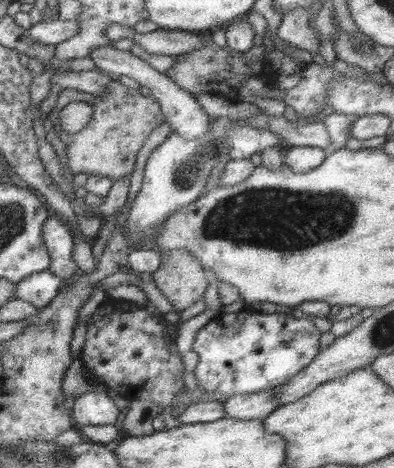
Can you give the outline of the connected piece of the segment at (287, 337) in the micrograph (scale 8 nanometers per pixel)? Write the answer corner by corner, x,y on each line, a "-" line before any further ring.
250,308
219,314
197,330
191,344
190,350
198,356
192,370
197,388
228,397
277,387
315,358
321,348
319,335
308,316
296,318
290,313
265,314

